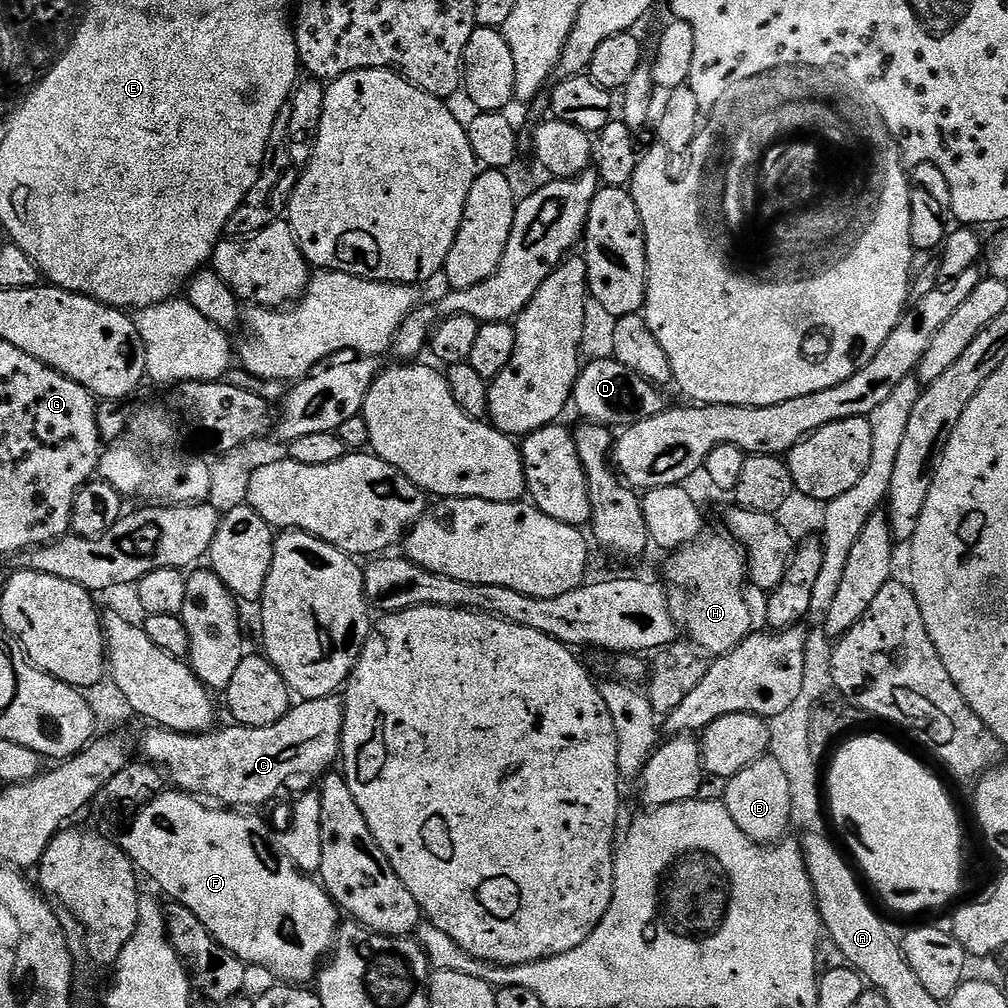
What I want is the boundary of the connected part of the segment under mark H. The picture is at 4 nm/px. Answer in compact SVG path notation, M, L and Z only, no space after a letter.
M720 532L705 534L693 544L675 549L664 568L674 587L685 588L692 595L688 600L689 637L691 643L712 658L733 652L754 631L752 608L744 597L746 553L731 535Z

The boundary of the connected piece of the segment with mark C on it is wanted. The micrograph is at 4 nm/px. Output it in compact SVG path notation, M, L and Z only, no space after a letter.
M339 695L293 703L288 712L278 722L261 728L231 726L211 732L170 732L159 726L149 727L144 736L144 756L147 763L156 765L166 773L181 792L199 794L212 802L231 806L236 810L256 810L259 804L272 800L280 792L287 780L300 776L303 772L316 772L319 768L328 770L341 759L340 743L344 729L344 702Z

